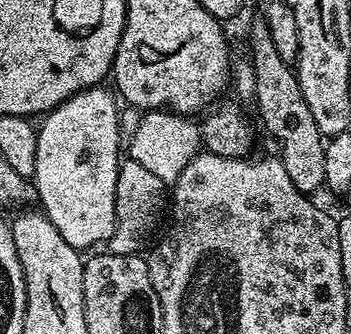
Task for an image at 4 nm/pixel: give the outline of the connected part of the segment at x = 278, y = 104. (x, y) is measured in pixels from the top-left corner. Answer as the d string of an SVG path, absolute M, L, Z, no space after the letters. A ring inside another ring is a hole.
M262 18L256 19L256 24L251 28L249 59L255 79L253 105L259 111L259 120L263 123L264 130L275 139L275 144L279 147L277 155L285 166L285 174L289 174L293 186L297 186L299 192L315 194L318 188L324 187L325 138L317 130L317 122L313 122L309 106L305 106L305 98L301 94L294 67L285 63L277 54L273 47L273 37L269 34L269 26Z

